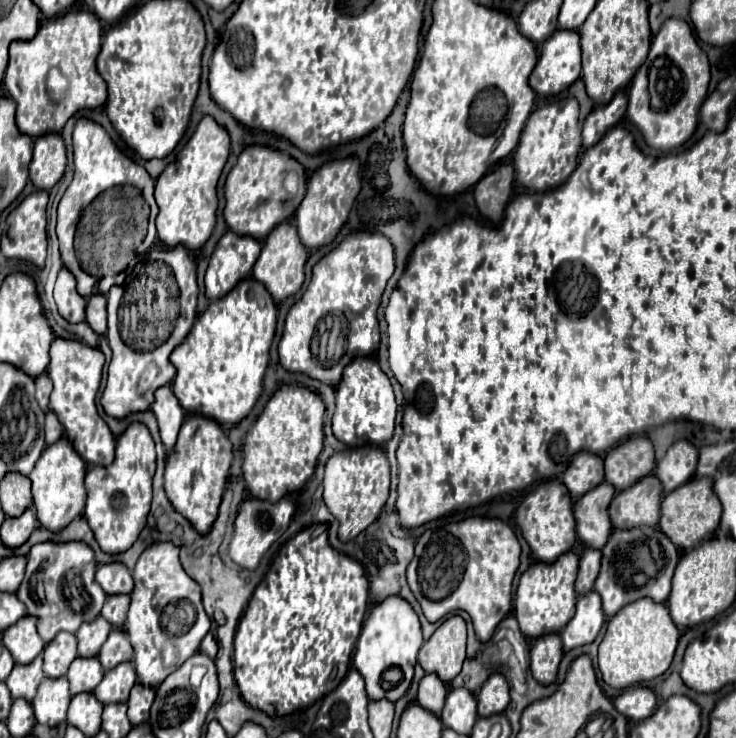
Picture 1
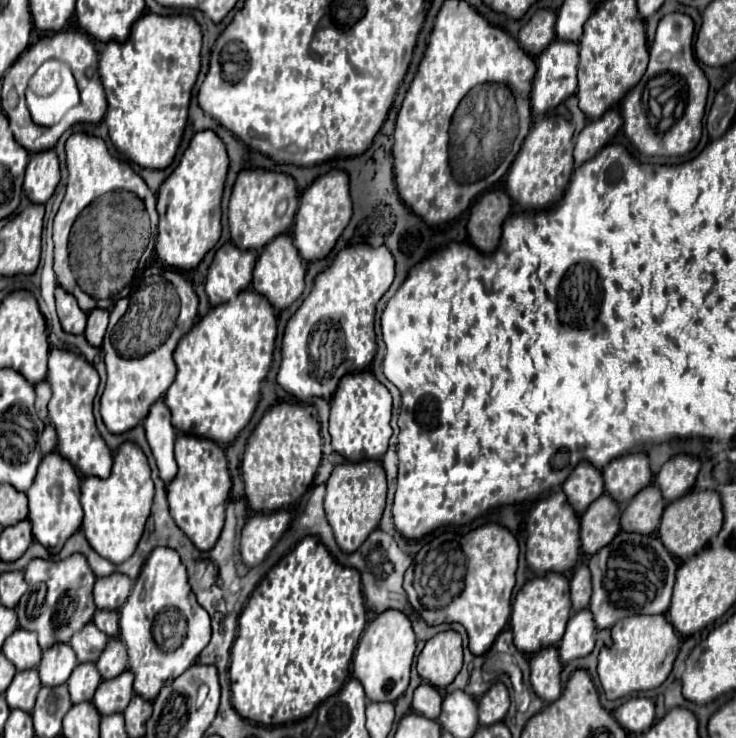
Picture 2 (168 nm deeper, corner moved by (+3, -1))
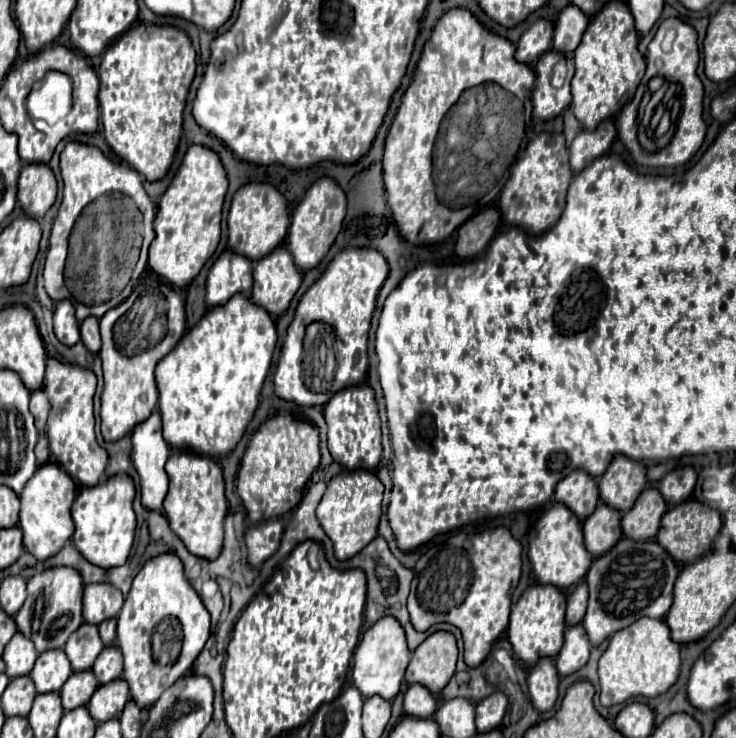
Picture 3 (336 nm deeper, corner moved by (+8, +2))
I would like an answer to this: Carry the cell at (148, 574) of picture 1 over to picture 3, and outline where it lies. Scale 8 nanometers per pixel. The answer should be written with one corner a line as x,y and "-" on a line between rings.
159,554
147,560
145,566
139,570
139,574
133,578
131,590
117,618
117,646
121,648
125,658
123,680
129,684
131,700
135,700
139,708
149,708
165,688
169,688
177,678
191,672
197,654
201,652
201,648
209,638
209,626
211,626
209,612
203,606
199,594
191,588
191,584
183,576
181,560
173,554

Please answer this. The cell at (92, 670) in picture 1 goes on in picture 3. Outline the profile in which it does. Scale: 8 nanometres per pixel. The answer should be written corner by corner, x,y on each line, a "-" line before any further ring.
93,670
73,672
69,676
69,680
61,688
63,708
65,710
73,710
73,708
85,706
89,702
89,698
93,696
93,692
95,692
97,686
99,684
97,684
97,678
93,676

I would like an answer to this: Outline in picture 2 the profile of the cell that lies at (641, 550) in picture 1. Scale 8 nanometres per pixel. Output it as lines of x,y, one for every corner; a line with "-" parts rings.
620,531
610,545
590,557
588,567
594,583
590,611
596,629
610,629
630,615
664,615
668,611
678,563
656,535

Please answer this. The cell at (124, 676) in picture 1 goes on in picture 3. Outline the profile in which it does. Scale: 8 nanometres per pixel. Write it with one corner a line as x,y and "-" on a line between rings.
117,678
97,688
97,692
91,696
87,704
87,710
91,712
95,722
105,722
121,716
127,702
129,702
129,686
125,684
125,680

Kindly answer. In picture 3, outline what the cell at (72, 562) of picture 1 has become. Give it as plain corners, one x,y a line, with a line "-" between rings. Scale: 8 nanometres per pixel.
47,568
27,580
27,598
15,614
17,628
33,640
37,652
63,648
67,638
83,624
83,580
73,568

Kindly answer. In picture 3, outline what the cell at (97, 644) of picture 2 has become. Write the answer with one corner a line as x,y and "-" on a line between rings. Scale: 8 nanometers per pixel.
81,624
79,630
73,632
73,636
65,644
65,654
69,656
75,672
89,670
101,650
103,650
103,640
97,632
97,626
93,624

